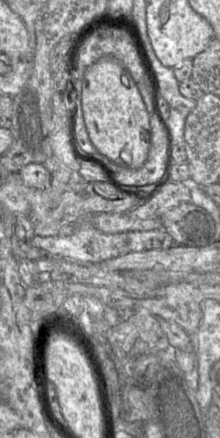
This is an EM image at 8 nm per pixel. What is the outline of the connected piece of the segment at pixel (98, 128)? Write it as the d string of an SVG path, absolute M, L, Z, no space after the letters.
M108 24L104 26L102 29L99 29L91 37L89 37L82 45L77 67L77 73L80 79L80 86L82 87L81 98L83 119L91 142L101 154L108 157L112 162L119 166L131 169L139 168L146 162L151 145L151 127L149 113L146 108L146 103L139 81L131 70L131 67L135 67L135 58L133 56L133 52L138 52L137 49L134 47L134 37L138 37L138 34L132 26L116 24Z

